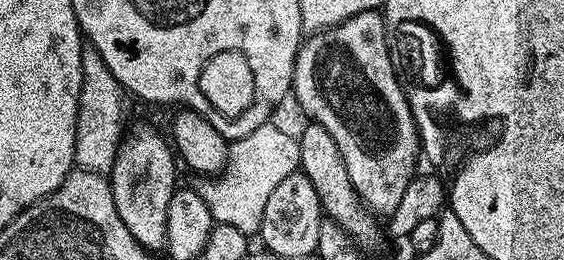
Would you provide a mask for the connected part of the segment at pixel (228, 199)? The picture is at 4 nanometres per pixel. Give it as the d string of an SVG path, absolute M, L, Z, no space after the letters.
M263 124L248 136L234 141L228 149L228 165L225 169L231 180L216 179L211 182L213 184L209 191L202 193L202 198L209 206L211 217L216 223L234 226L248 236L258 233L265 205L278 183L299 168L298 139L274 124Z

